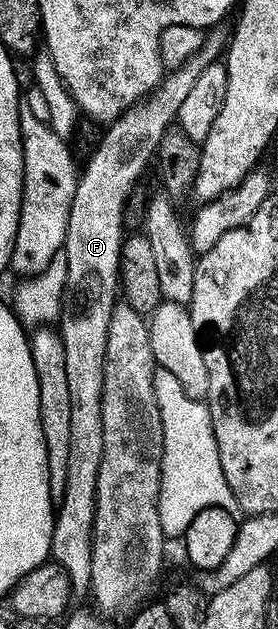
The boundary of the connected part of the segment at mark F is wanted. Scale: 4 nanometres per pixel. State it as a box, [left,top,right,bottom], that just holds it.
[51,31,227,600]

